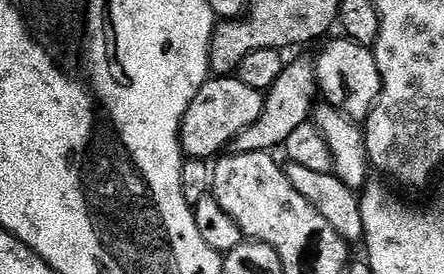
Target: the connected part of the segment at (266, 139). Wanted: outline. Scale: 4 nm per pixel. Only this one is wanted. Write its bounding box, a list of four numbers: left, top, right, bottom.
[233,58,319,155]

